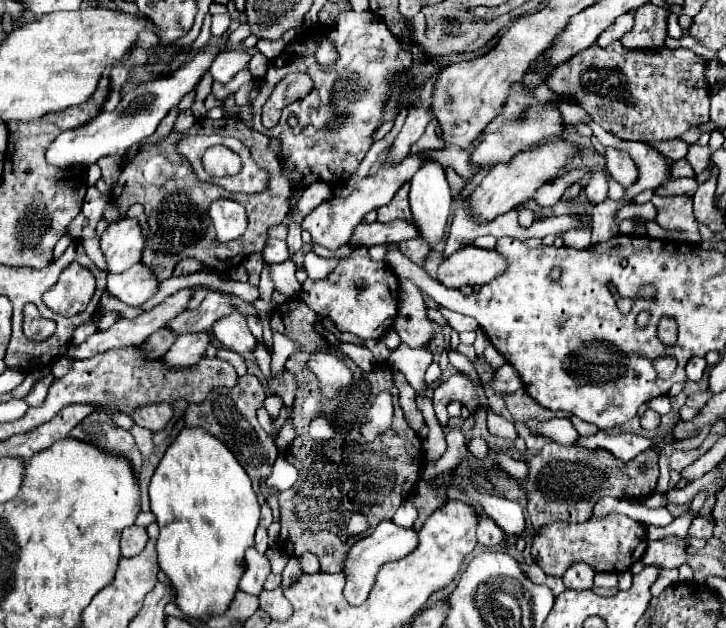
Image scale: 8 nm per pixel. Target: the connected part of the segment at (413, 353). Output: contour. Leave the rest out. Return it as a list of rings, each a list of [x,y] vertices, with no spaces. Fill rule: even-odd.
[[[403,343],[387,359],[387,365],[393,371],[401,371],[407,377],[407,381],[415,387],[415,393],[419,397],[423,397],[427,391],[425,371],[431,363],[433,363],[433,351],[429,349],[429,343],[421,347],[409,347]]]

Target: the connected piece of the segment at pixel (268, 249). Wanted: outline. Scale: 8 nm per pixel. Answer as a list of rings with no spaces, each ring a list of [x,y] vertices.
[[[269,239],[261,255],[263,255],[265,263],[283,263],[283,261],[289,259],[287,243],[281,241],[281,239]]]

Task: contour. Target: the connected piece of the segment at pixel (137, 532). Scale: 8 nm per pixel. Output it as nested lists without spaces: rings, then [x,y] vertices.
[[[127,527],[123,529],[123,535],[121,535],[121,555],[123,557],[133,557],[133,555],[139,555],[147,543],[147,531],[143,527]]]

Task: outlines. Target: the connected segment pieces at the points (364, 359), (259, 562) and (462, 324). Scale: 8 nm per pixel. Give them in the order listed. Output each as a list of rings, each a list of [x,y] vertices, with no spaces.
[[[339,343],[339,351],[341,351],[343,355],[347,355],[347,357],[349,357],[355,365],[359,365],[363,371],[369,371],[369,369],[375,367],[375,359],[373,359],[371,351],[365,349],[365,347],[357,347],[357,345],[353,345],[353,343]]]
[[[251,549],[247,553],[247,561],[251,561],[251,565],[247,567],[245,575],[241,577],[241,591],[247,591],[251,595],[259,595],[267,575],[271,573],[269,559],[263,553],[259,553],[257,549]]]
[[[439,306],[438,310],[449,321],[452,328],[458,333],[464,331],[475,331],[480,328],[477,321],[472,317],[449,311],[445,307],[441,306]]]

